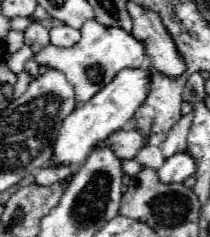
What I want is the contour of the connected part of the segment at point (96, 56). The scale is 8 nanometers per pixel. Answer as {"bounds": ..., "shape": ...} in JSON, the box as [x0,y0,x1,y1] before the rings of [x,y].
{"bounds":[34,19,145,103],"shape":[[[89,19],[81,27],[81,41],[71,48],[59,48],[49,43],[34,55],[37,63],[45,63],[61,73],[75,89],[77,103],[89,101],[99,89],[103,89],[121,69],[139,67],[145,61],[145,43],[135,39],[121,27],[103,27],[97,19]]]}

